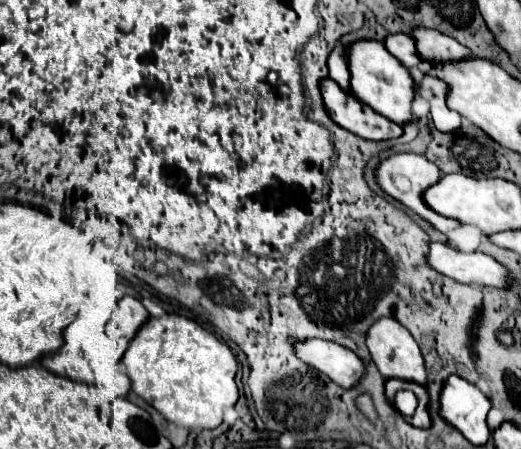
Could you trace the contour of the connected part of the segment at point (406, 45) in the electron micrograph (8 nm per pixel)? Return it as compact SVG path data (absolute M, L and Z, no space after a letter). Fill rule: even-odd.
M393 33L385 37L385 47L387 51L397 57L405 67L417 67L419 71L427 73L429 71L429 61L417 57L417 49L415 49L415 41L413 37L405 35L405 33Z

